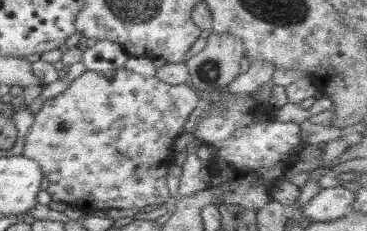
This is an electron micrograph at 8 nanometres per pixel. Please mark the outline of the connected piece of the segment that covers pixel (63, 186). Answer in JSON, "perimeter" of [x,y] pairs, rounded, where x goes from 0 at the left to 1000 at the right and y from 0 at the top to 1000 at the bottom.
{"perimeter":[[[324,290],[302,316],[234,303],[221,329],[199,342],[188,377],[153,420],[128,424],[114,446],[112,472],[95,494],[95,524],[79,558],[68,602],[63,675],[79,675],[106,706],[120,766],[136,788],[128,818],[139,857],[150,874],[172,874],[188,896],[213,896],[232,918],[256,918],[262,909],[308,905],[362,905],[365,896],[395,896],[463,879],[469,857],[452,801],[452,758],[463,719],[474,706],[471,623],[477,606],[501,567],[504,532],[520,498],[520,481],[540,455],[548,455],[548,411],[512,359],[463,364],[439,351],[425,325],[411,333],[390,329],[379,316],[343,303],[341,290]]]}

